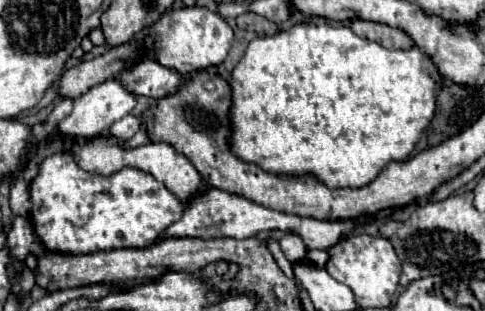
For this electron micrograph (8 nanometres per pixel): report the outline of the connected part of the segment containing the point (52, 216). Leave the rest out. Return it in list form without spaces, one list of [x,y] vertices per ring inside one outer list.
[[[51,154],[47,156],[37,176],[29,186],[30,201],[33,204],[31,222],[37,228],[37,236],[51,252],[63,254],[93,254],[99,250],[113,250],[113,248],[143,248],[159,240],[161,232],[177,222],[183,214],[183,202],[175,198],[161,182],[151,178],[151,174],[143,174],[135,168],[123,168],[121,172],[105,178],[97,174],[89,174],[81,170],[71,154]]]

